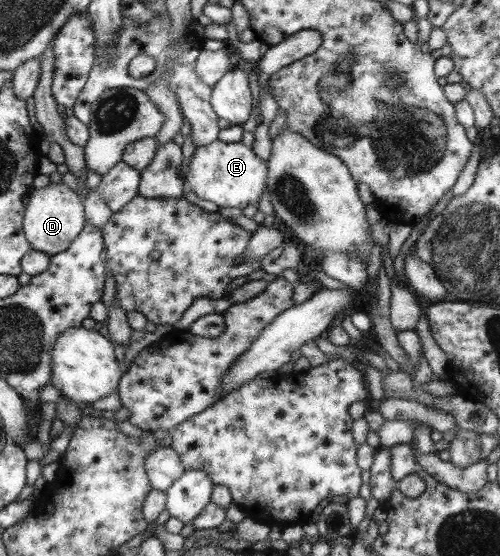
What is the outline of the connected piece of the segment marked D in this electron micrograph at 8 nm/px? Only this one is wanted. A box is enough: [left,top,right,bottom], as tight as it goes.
[22,182,85,255]

